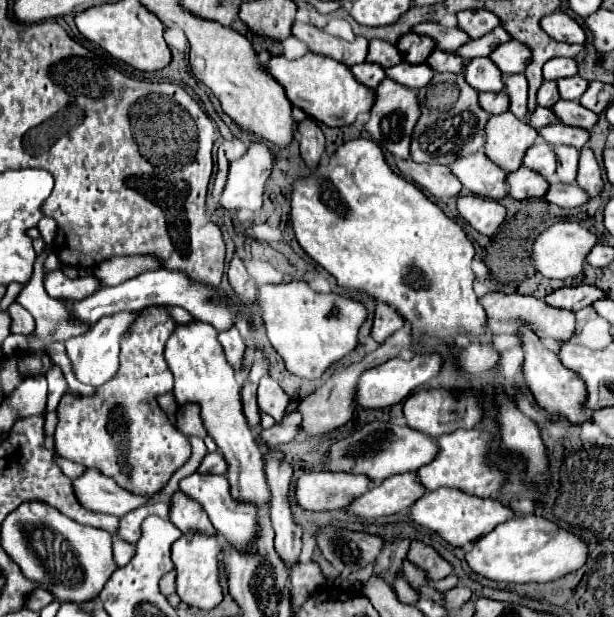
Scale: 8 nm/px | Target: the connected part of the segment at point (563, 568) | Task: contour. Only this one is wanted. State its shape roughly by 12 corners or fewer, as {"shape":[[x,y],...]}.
{"shape":[[521,515],[465,559],[491,581],[547,583],[581,569],[587,545]]}

